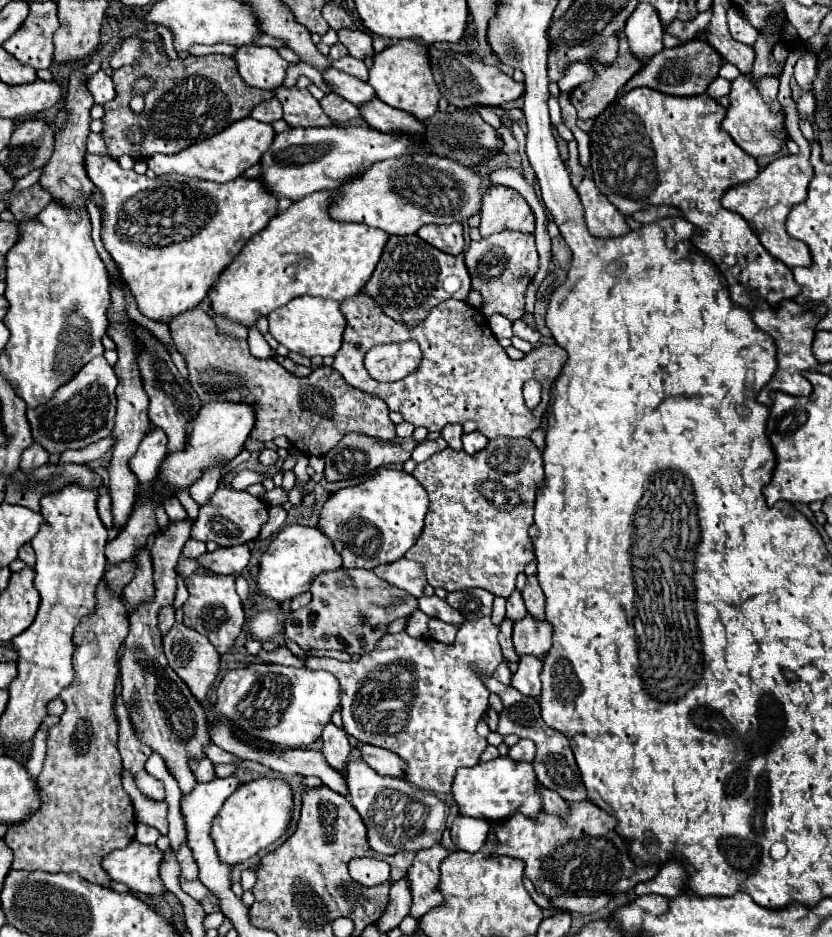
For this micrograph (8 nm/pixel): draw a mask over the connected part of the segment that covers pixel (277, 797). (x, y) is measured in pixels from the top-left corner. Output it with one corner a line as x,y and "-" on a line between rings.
259,778
247,784
241,784
223,804
215,816
211,838
215,842
221,862
235,866
255,856
259,850
265,850
273,844
289,826
293,808
293,796
289,786
279,778

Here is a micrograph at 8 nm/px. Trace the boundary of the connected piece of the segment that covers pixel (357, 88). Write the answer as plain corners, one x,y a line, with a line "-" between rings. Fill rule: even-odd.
329,68
323,72
325,82
331,86
331,90
339,96
343,96
345,100
349,100
355,106
363,106
365,102
371,102
375,98
375,90
371,90
371,86
355,76
343,74
335,68

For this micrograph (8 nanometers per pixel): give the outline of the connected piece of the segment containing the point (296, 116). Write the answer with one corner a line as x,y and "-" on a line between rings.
285,86
275,90
275,96
281,100
283,106
283,120
295,128
309,128
309,126
333,126
331,118
323,114
323,108
319,100
315,100
309,90
299,90
291,88
287,90

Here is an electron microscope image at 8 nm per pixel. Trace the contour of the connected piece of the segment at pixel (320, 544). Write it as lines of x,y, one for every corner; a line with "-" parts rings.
287,526
283,528
269,544
269,548
263,552
259,562
259,574
257,574
257,586
259,592
265,594
271,600
283,602
293,600
295,596
309,590
311,582
327,572
341,568
341,556
331,546
331,540
323,536
319,528
309,526

